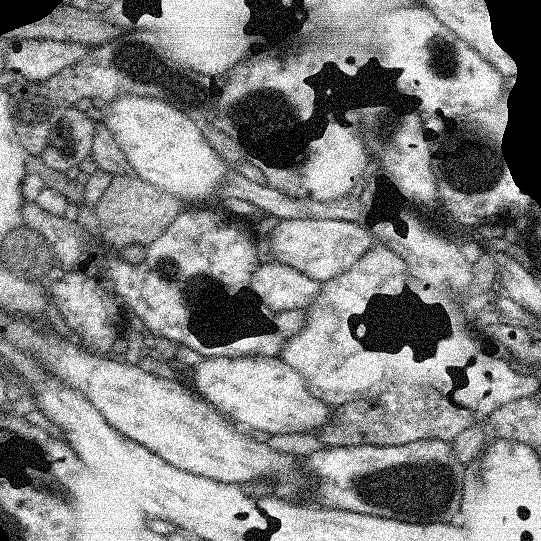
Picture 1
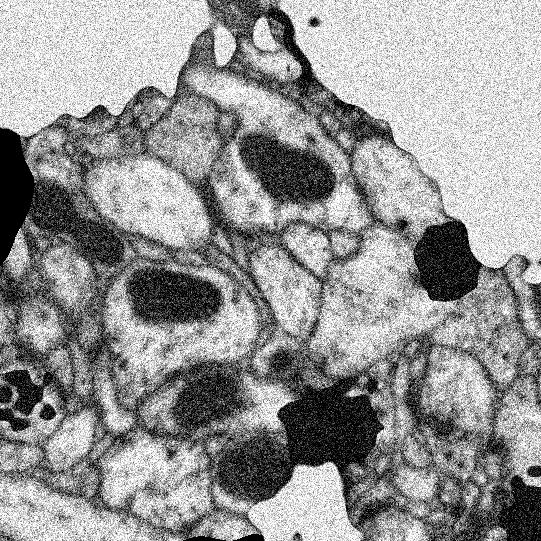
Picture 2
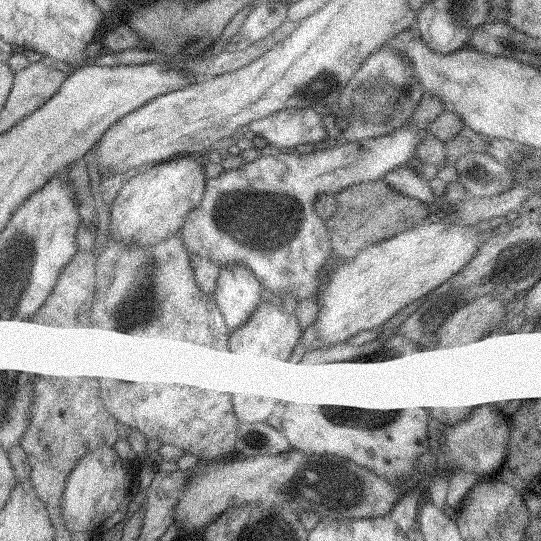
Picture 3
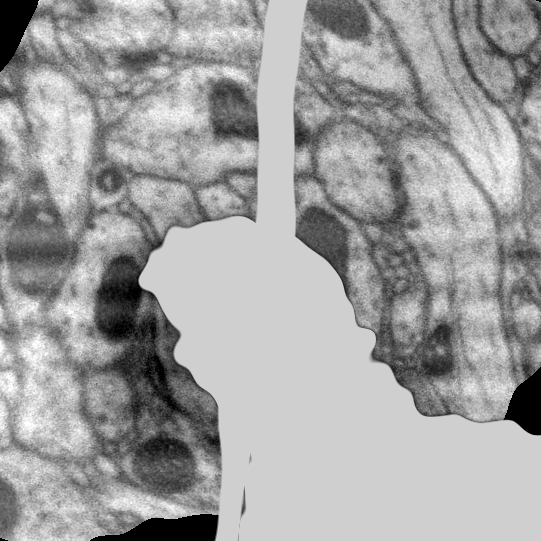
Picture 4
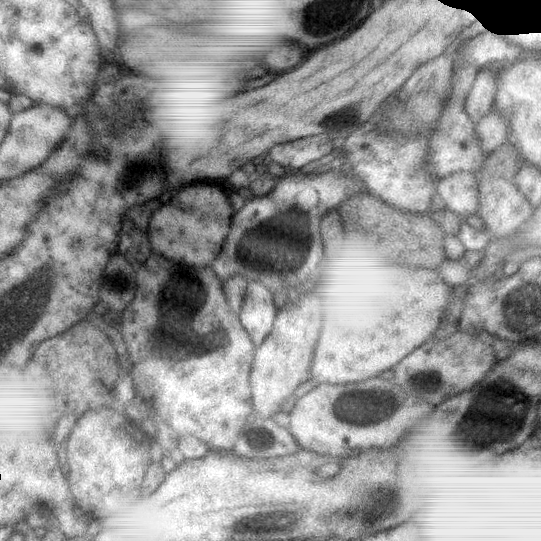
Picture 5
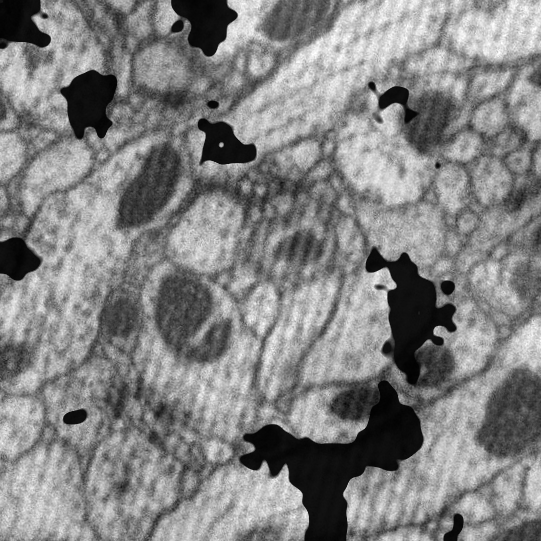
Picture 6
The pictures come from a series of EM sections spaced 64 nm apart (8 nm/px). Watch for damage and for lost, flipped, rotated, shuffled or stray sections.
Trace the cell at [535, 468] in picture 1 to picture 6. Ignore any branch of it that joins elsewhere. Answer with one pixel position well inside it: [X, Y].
[11, 429]

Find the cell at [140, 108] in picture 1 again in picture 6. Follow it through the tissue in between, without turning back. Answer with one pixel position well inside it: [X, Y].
[382, 308]

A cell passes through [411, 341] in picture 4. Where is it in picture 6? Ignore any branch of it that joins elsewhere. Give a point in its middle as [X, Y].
[293, 162]

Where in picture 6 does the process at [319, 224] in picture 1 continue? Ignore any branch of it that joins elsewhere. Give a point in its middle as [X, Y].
[305, 311]

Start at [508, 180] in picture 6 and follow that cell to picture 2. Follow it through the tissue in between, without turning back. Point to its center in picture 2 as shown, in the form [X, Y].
[98, 114]

